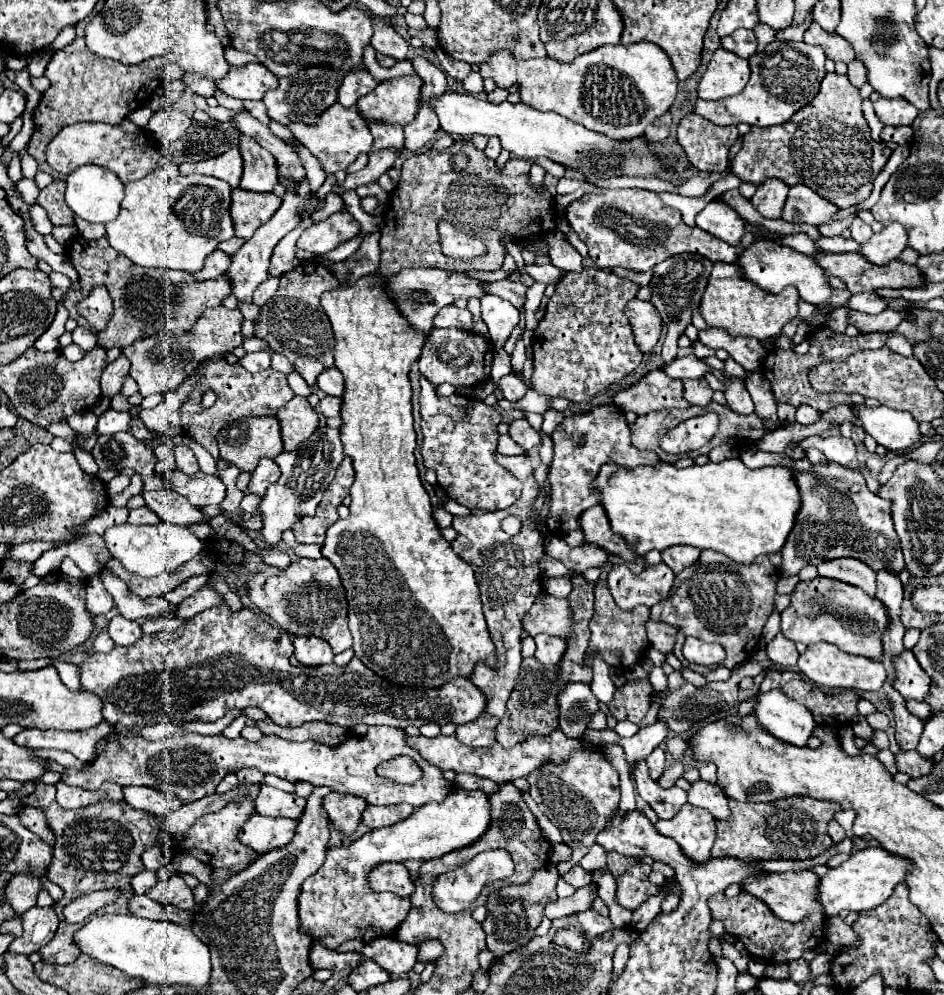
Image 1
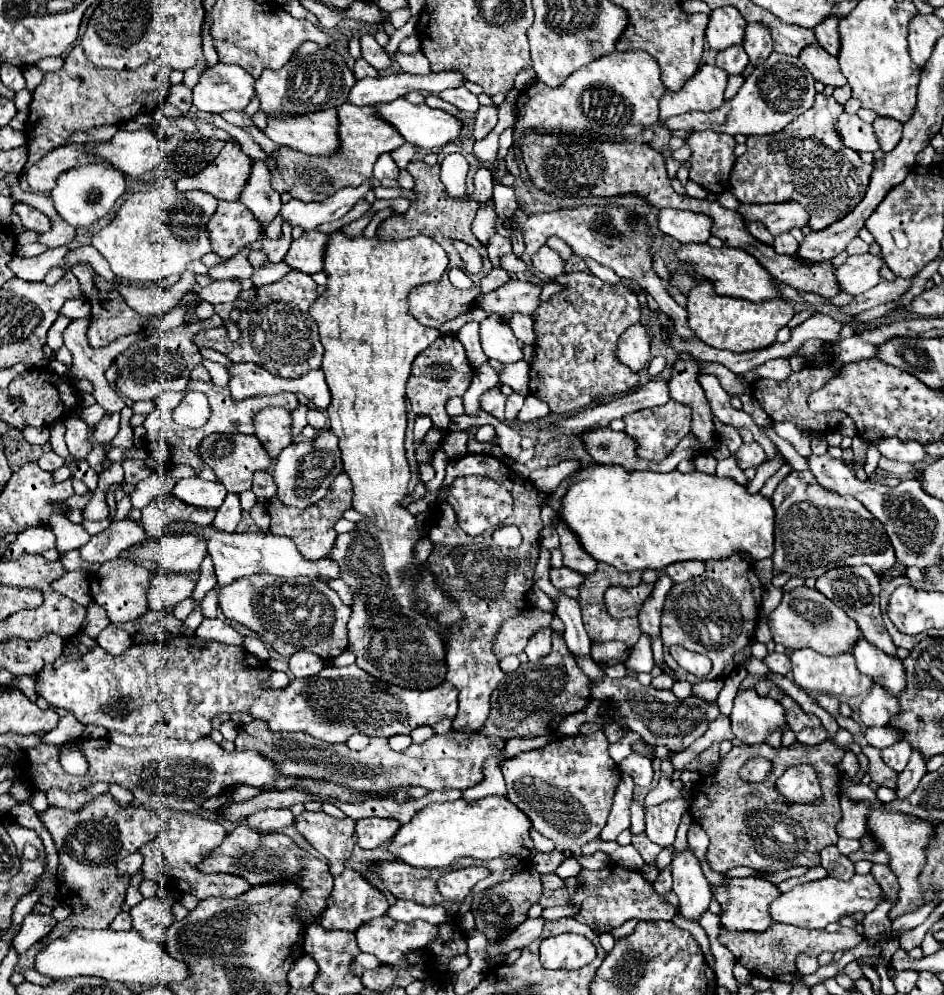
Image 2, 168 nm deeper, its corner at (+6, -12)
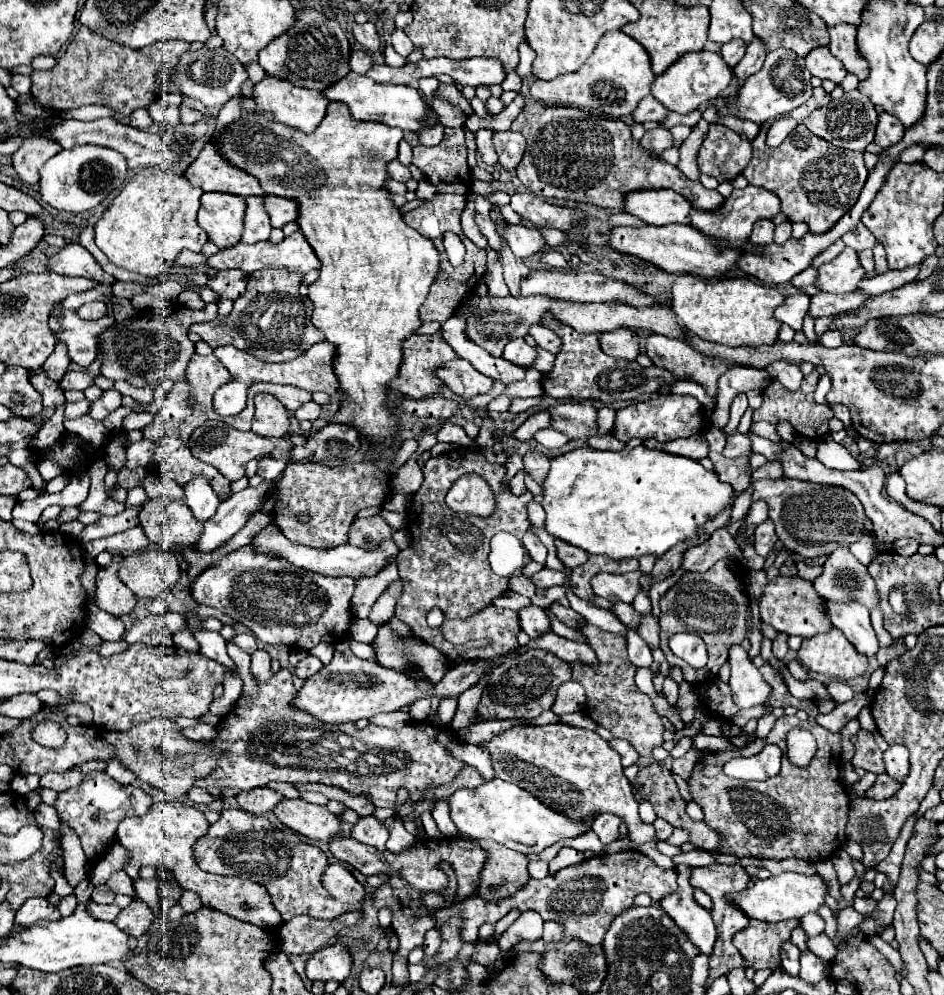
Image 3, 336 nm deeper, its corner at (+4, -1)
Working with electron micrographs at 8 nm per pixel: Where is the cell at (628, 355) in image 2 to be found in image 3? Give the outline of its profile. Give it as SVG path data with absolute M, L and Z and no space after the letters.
M617 329L607 331L601 335L601 347L607 355L615 359L631 359L635 361L641 353L641 337L635 335L631 329Z

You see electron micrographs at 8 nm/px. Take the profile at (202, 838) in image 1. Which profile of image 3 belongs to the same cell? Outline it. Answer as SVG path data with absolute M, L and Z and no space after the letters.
M163 801L155 803L149 813L141 817L127 817L119 823L119 843L131 853L131 861L125 867L125 873L135 881L139 877L139 869L143 865L163 867L173 871L177 883L183 889L191 889L199 893L203 905L221 909L237 919L261 925L261 927L275 927L281 925L283 919L279 917L277 909L271 905L271 897L263 885L245 881L241 877L223 877L211 875L197 867L193 854L193 843L203 837L209 829L209 821L205 819L203 811L193 805L183 805L179 801Z

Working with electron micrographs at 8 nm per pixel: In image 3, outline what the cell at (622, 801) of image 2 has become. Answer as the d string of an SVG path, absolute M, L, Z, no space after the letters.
M595 817L591 829L599 835L603 845L609 845L619 837L619 825L621 817Z

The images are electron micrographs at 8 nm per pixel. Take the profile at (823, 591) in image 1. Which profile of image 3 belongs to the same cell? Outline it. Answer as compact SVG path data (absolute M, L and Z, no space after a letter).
M779 575L775 581L771 581L765 587L763 597L759 599L759 611L761 611L761 619L767 625L771 625L775 631L787 633L787 635L799 635L807 639L819 633L827 633L827 629L831 629L831 619L823 613L823 601L827 599L815 593L815 587L811 581L805 581L801 577Z

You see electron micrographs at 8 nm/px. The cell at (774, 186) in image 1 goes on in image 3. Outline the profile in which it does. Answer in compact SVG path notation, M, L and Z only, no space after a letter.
M757 221L753 225L749 241L757 243L757 245L769 245L773 241L773 229L775 229L773 221Z

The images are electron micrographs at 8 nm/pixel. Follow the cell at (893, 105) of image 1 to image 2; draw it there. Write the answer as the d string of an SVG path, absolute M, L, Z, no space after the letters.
M877 118L873 122L873 128L875 128L875 136L877 136L877 142L879 142L879 148L883 152L891 152L899 144L903 124L897 124L897 120Z

